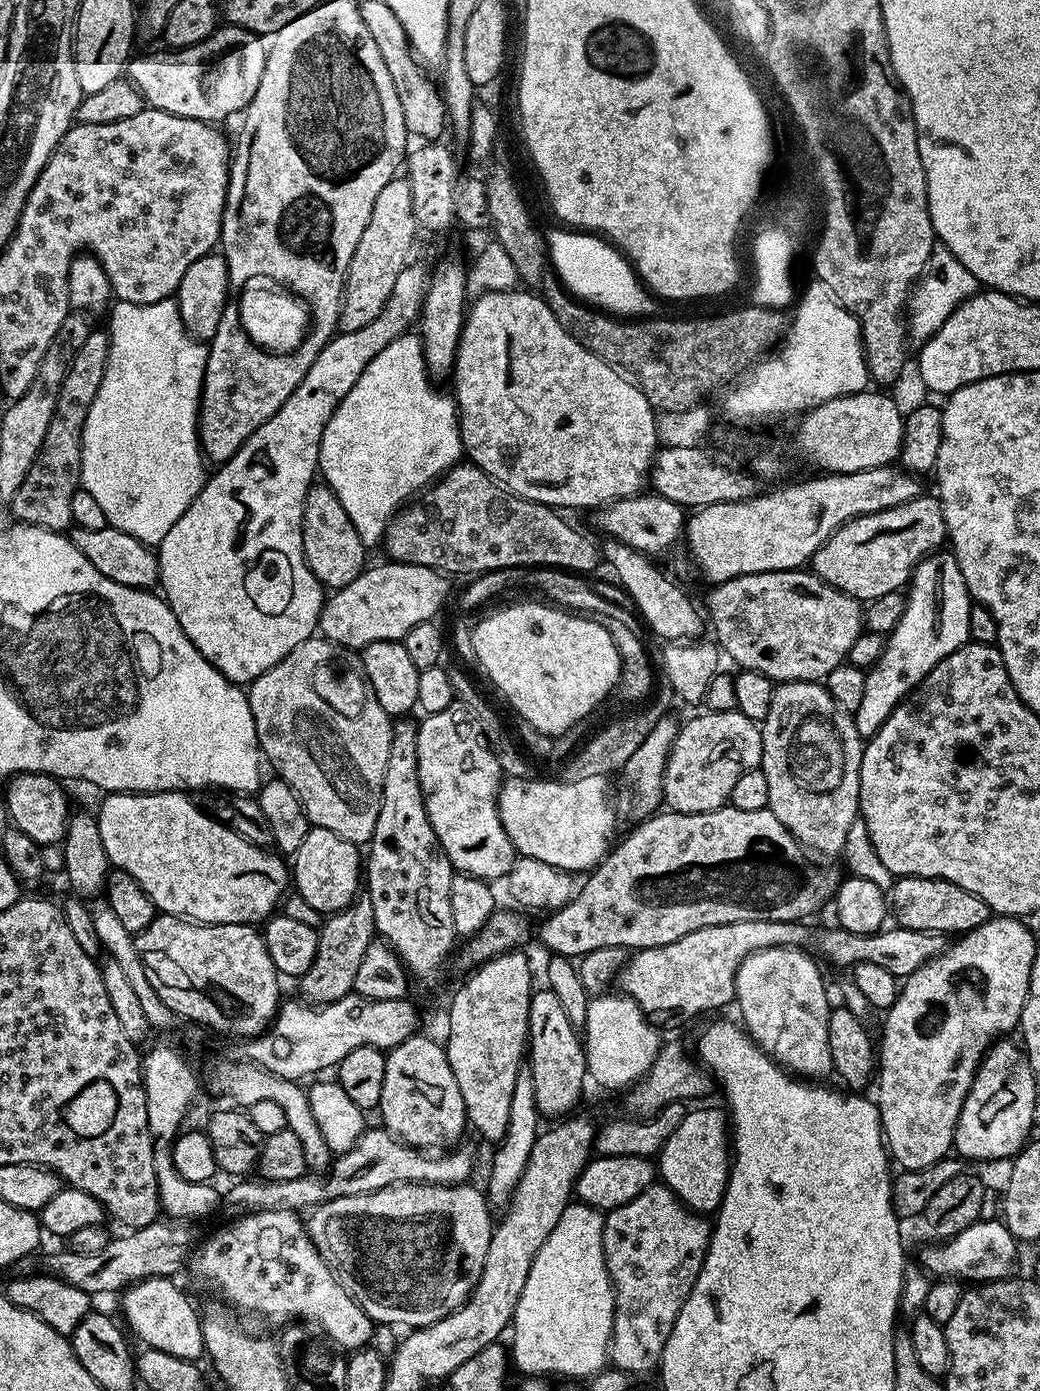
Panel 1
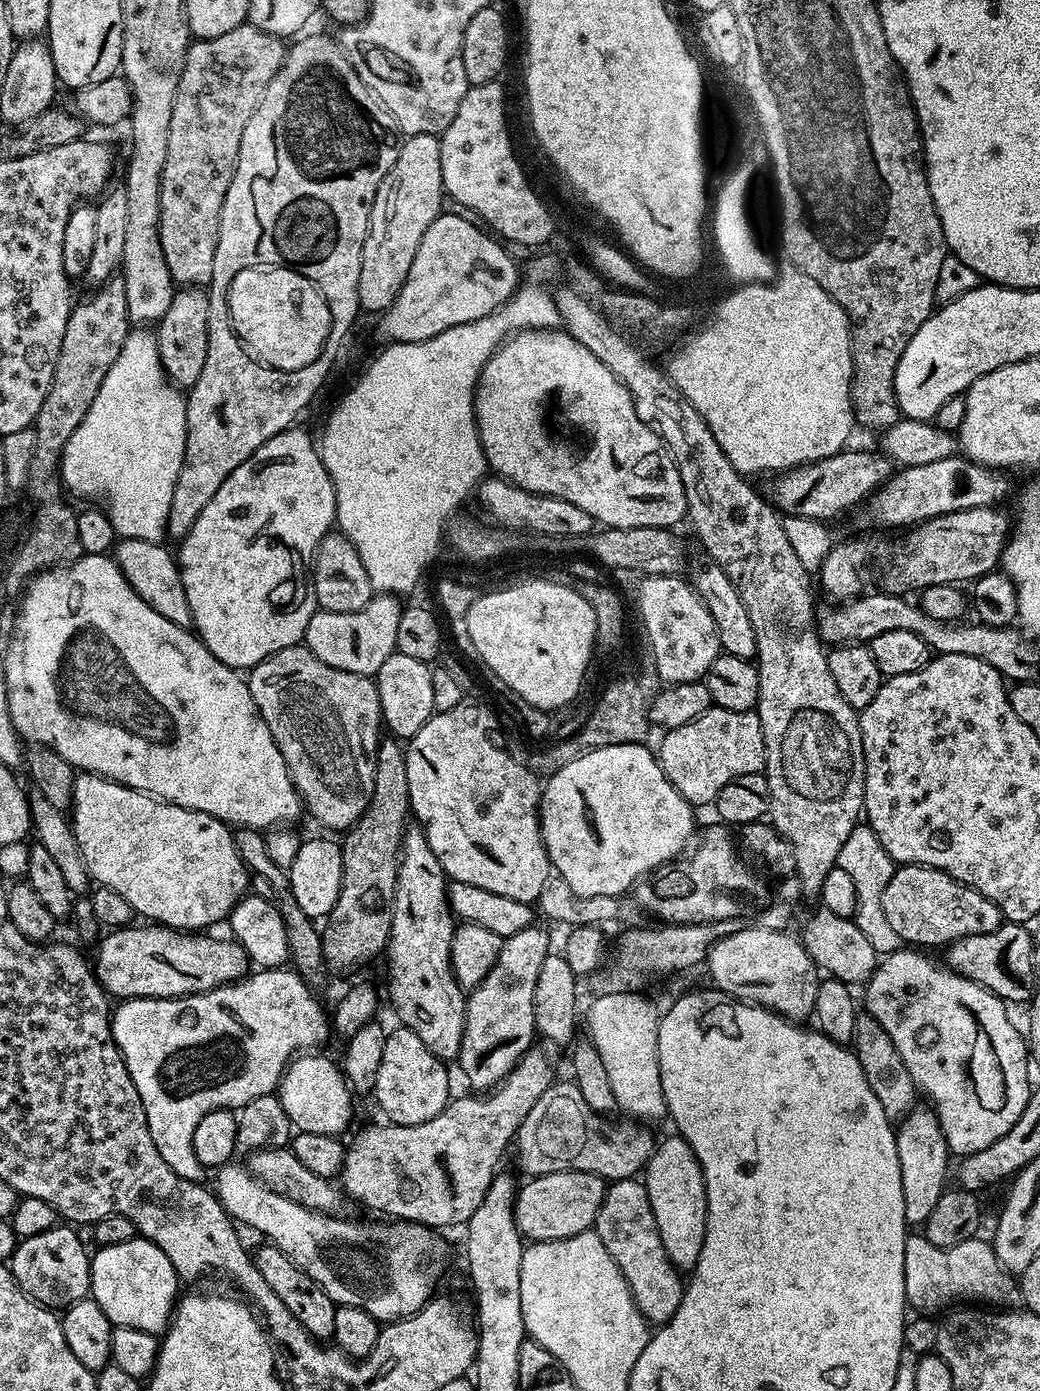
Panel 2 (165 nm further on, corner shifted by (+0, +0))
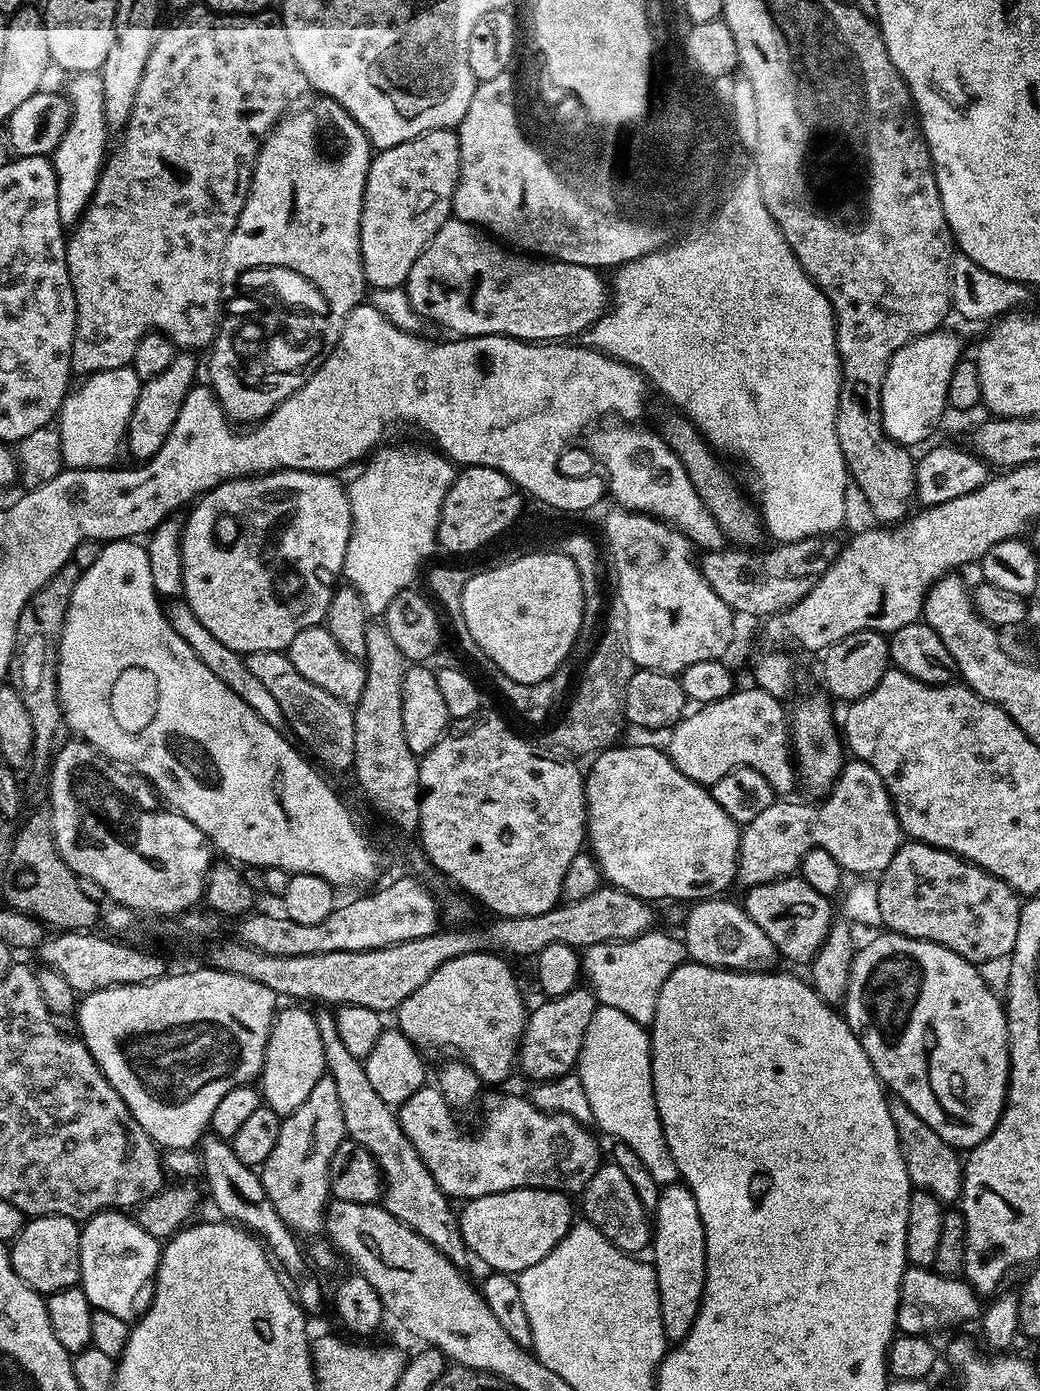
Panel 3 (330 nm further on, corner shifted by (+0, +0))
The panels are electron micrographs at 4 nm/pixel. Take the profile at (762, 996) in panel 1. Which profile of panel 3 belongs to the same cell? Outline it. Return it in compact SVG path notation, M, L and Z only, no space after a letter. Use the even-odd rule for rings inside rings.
M728 898L698 900L691 905L684 920L682 939L688 960L708 964L711 968L727 968L734 972L766 972L777 967L778 953L774 942L766 936L762 926L754 922L739 903Z

